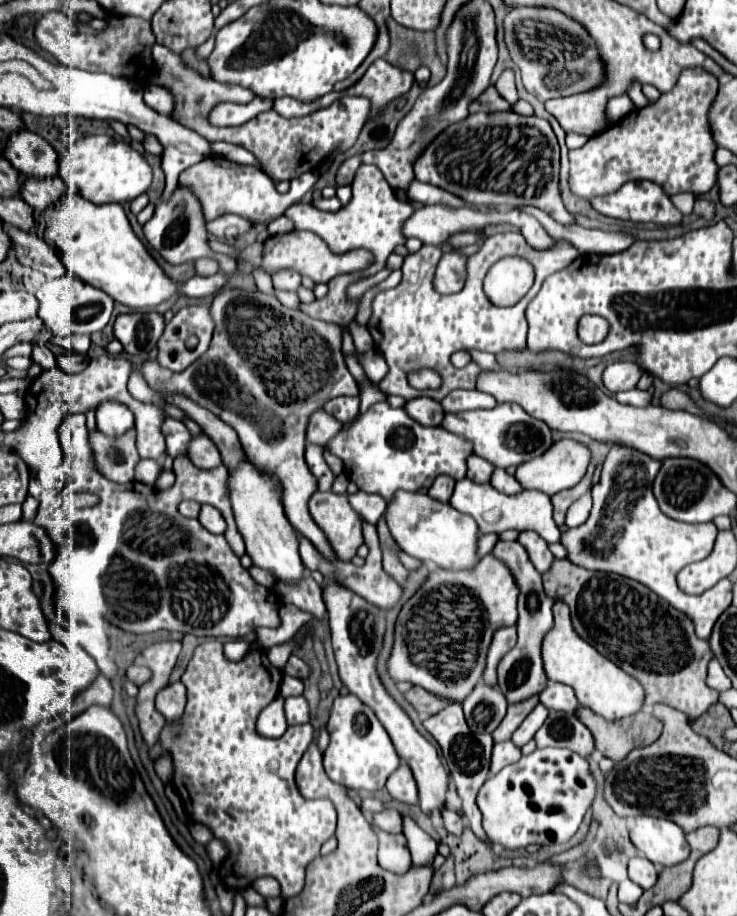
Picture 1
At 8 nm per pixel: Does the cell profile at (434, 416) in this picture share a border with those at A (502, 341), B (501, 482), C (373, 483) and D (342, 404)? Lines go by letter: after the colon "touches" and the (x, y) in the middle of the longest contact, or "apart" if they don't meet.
A: touches (425, 395)
B: apart
C: touches (418, 421)
D: apart

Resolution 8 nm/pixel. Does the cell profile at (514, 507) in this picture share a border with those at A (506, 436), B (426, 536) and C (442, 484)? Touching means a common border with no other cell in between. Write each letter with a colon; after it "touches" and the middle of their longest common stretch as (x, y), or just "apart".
A: apart
B: touches (466, 514)
C: touches (452, 491)

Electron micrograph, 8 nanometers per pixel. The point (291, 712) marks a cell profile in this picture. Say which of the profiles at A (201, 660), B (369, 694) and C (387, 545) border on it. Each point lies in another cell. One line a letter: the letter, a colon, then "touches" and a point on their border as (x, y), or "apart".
A: touches (299, 724)
B: apart
C: apart

